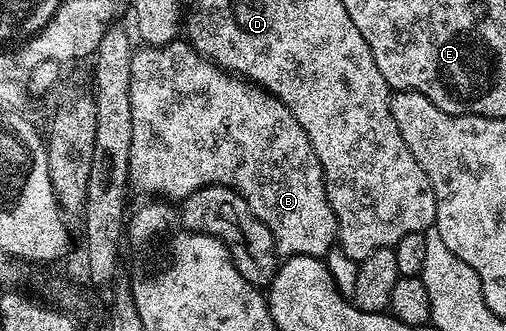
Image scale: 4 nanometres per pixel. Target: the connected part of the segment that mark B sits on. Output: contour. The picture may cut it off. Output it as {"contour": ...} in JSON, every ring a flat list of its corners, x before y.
{"contour":[[176,39,170,41,167,45,152,45,150,47,139,47,134,50,132,55,132,75,129,80,129,107,132,109,132,145,128,157,128,175,130,177,130,188,135,189,139,193,147,193,143,195,150,195,155,199,170,199,172,202,182,202,184,197,188,197,193,191,197,191,206,185,227,185,231,189,236,189,240,195,245,199,245,203,249,203,249,211,253,211,253,215,257,215,257,219,261,219,265,223,265,227,269,229,273,239,275,240,275,252,282,255,284,258,288,257,317,257,320,259,326,258,329,250,333,248,337,241,337,223,333,215,333,207,327,202,327,192,325,191,325,183,323,182,323,168,317,159,317,155,313,151,313,147,309,143,309,139,305,135,305,131,301,127,301,123,297,123,297,119,293,119,293,115,289,111,289,107,285,107,285,103,281,103,276,97,272,97,266,89,259,88,258,85,245,81,241,77,235,76,233,73,226,73,225,70,219,68,214,61,208,61,202,53,198,53,190,43,183,39]]}

